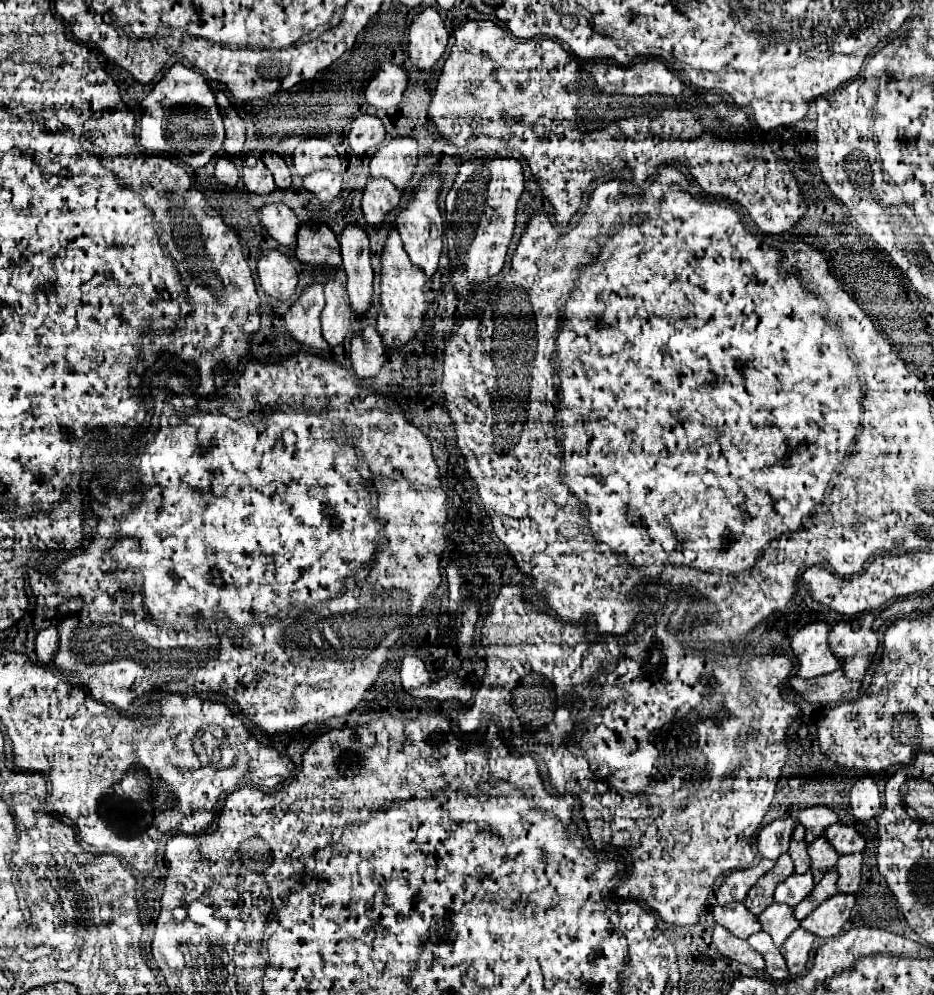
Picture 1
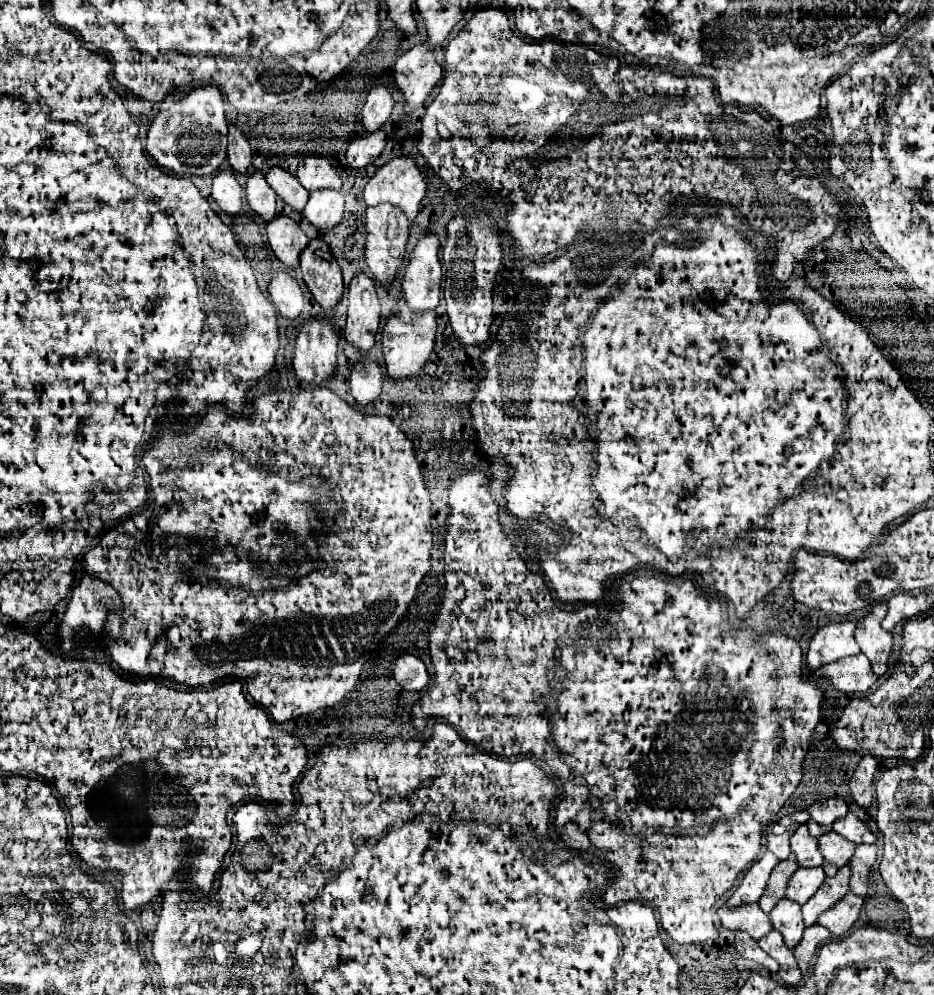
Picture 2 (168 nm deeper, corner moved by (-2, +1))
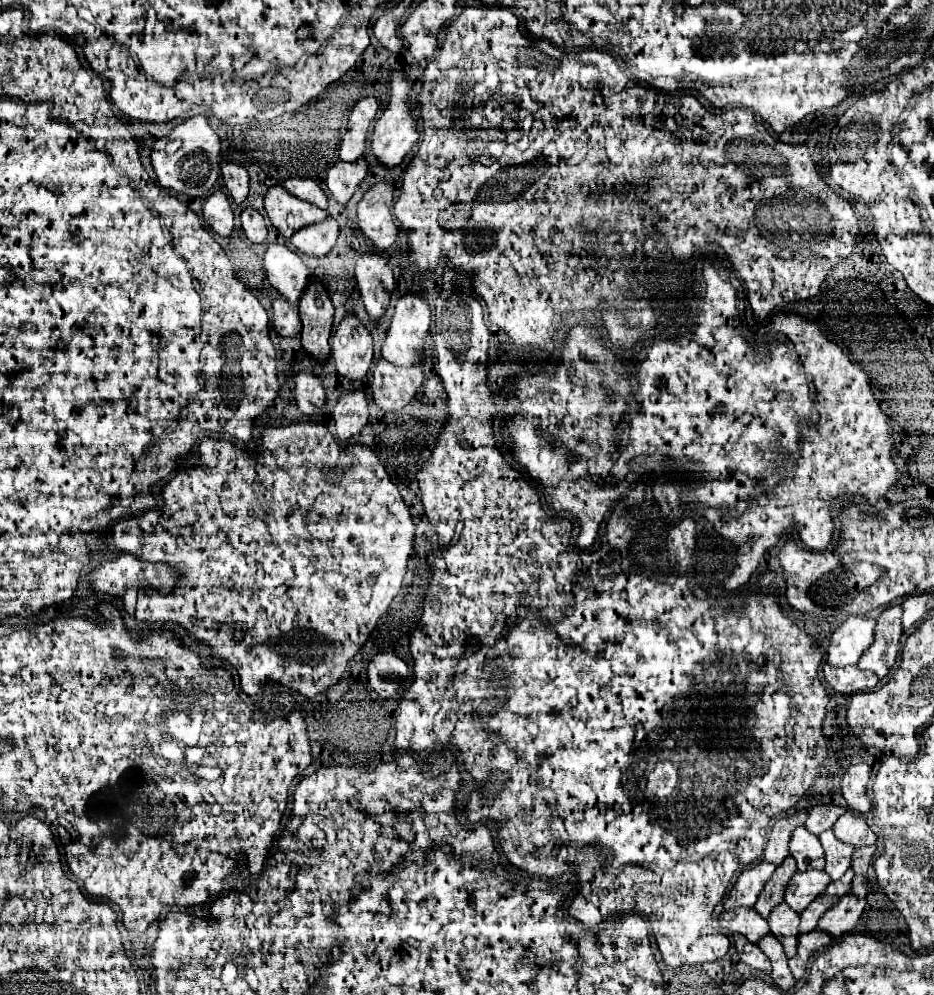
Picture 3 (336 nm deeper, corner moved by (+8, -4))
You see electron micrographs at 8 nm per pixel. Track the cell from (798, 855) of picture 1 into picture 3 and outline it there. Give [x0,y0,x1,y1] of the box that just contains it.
[791,826,825,872]

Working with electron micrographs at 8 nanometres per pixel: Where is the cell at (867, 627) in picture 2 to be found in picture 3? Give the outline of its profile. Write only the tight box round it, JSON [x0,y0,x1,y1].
[859,604,903,678]

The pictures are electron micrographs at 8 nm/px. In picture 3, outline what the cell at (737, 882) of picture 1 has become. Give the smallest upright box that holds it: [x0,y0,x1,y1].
[725,862,775,908]

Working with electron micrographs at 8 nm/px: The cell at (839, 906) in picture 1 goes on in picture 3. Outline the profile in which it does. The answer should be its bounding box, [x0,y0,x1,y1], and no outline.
[819,894,867,938]

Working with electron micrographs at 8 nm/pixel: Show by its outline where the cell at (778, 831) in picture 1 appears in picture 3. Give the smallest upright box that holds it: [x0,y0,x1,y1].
[765,812,805,866]

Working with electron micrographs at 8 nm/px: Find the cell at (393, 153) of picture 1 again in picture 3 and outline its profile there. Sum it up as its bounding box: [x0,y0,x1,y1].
[359,184,399,252]

